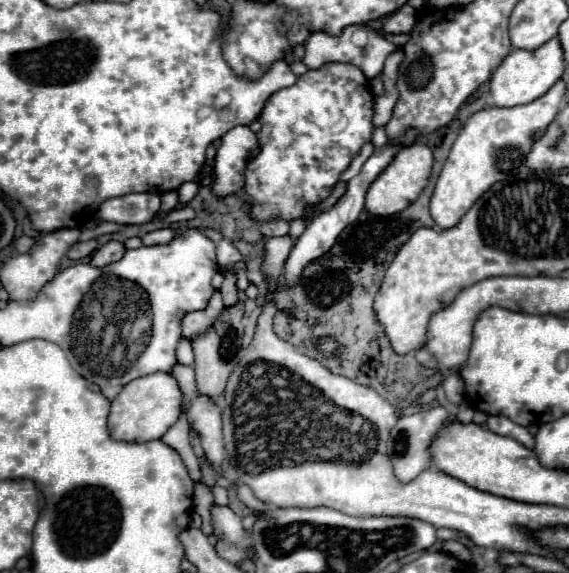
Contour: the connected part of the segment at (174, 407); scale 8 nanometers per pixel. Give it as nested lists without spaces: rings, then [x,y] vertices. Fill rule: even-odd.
[[[152,373],[128,383],[112,401],[108,429],[116,441],[152,441],[160,439],[182,413],[182,391],[178,381],[168,373]]]

